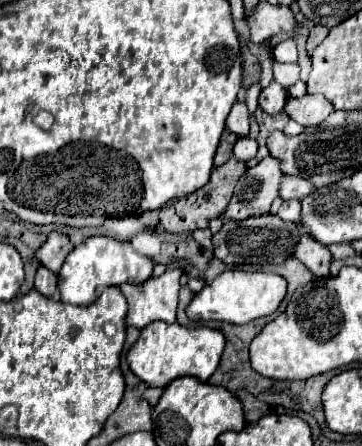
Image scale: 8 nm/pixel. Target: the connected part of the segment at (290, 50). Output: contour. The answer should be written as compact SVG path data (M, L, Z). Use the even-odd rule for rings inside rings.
M293 38L279 42L273 52L275 52L277 62L297 62L297 44Z

